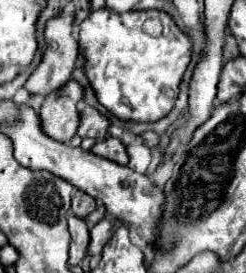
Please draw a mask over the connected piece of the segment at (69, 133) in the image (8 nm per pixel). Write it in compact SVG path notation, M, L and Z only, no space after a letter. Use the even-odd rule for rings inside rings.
M68 81L62 89L48 95L40 109L42 129L48 137L68 143L80 125L78 103L84 97L84 87L78 81Z

